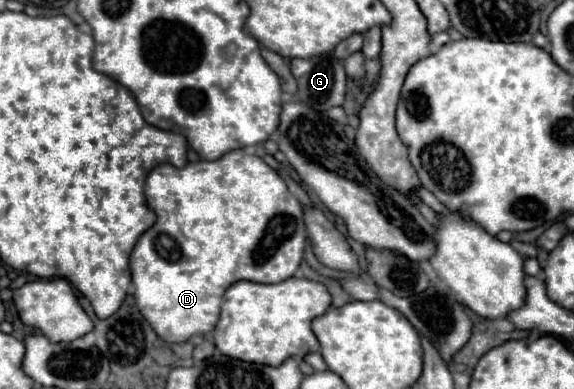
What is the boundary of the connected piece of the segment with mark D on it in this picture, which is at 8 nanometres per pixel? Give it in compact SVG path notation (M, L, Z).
M235 149L217 161L187 163L177 169L169 163L157 165L145 181L145 197L157 221L147 229L129 259L135 285L135 303L145 321L167 343L185 343L193 335L215 329L225 289L241 279L255 283L279 283L295 275L305 249L303 207L289 193L283 177L261 157Z

